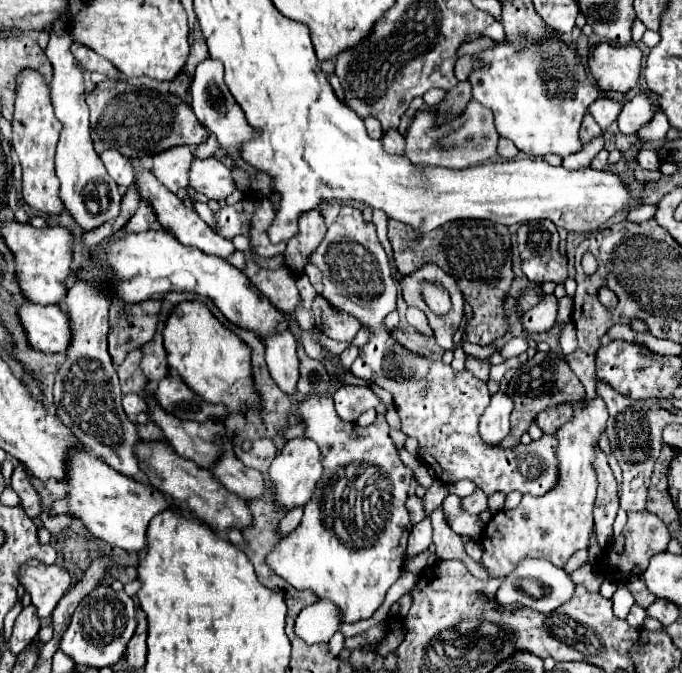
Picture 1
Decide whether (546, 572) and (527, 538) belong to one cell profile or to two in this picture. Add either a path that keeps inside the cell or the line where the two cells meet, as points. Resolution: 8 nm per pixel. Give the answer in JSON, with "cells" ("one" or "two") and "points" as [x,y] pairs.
{"cells":"two","points":[[503,578],[506,578],[516,569],[520,561],[525,558],[545,559],[557,568],[564,568]]}

